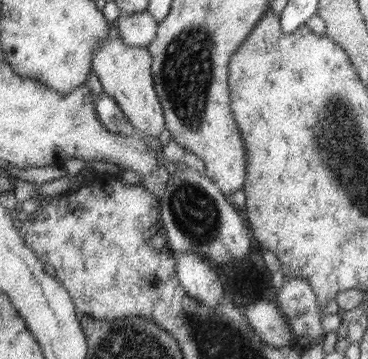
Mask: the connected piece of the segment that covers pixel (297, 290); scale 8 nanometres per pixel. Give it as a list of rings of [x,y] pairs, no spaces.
[[[285,277],[277,295],[277,307],[290,321],[289,327],[296,337],[323,339],[326,333],[321,327],[319,301],[308,280]]]

